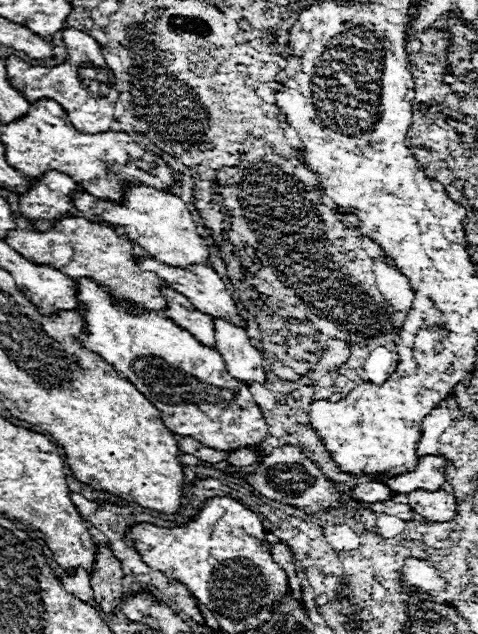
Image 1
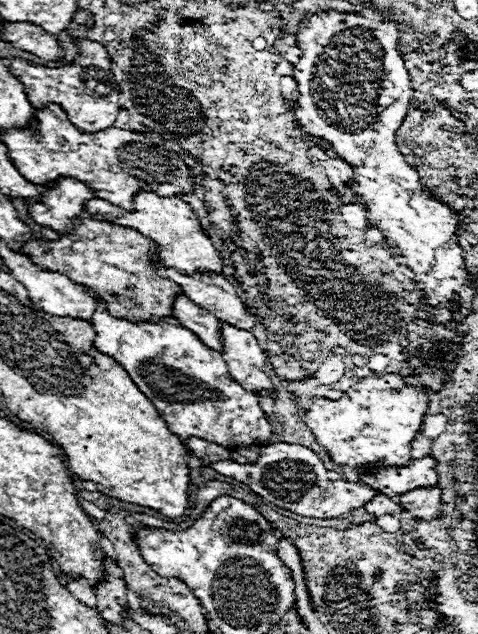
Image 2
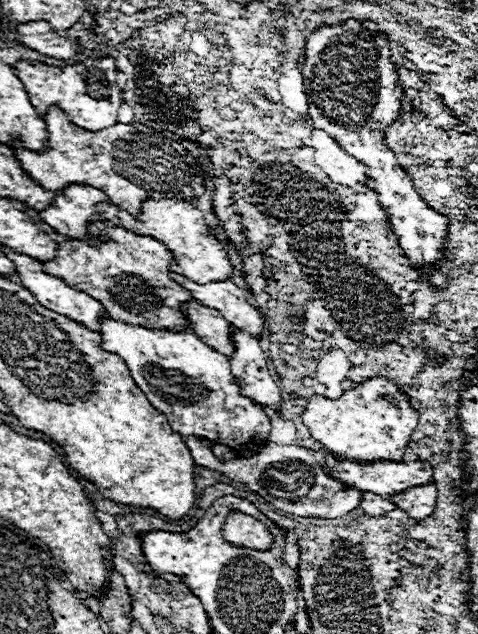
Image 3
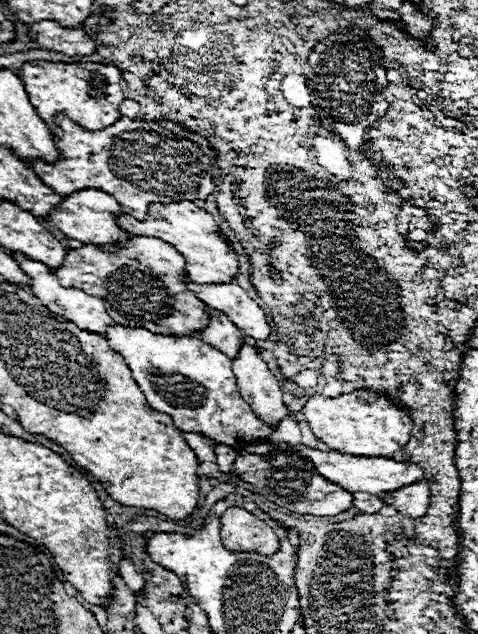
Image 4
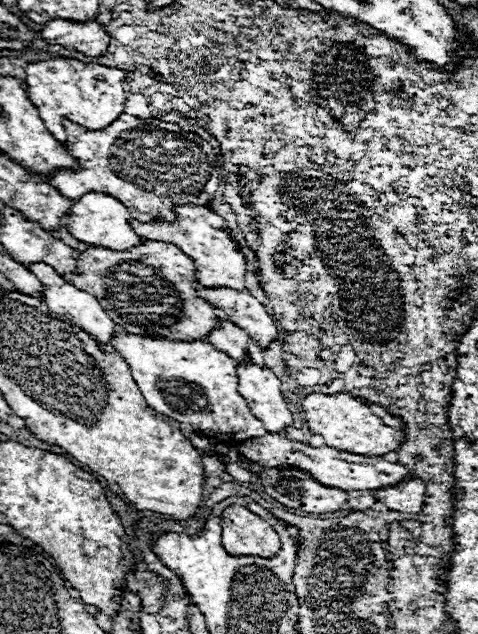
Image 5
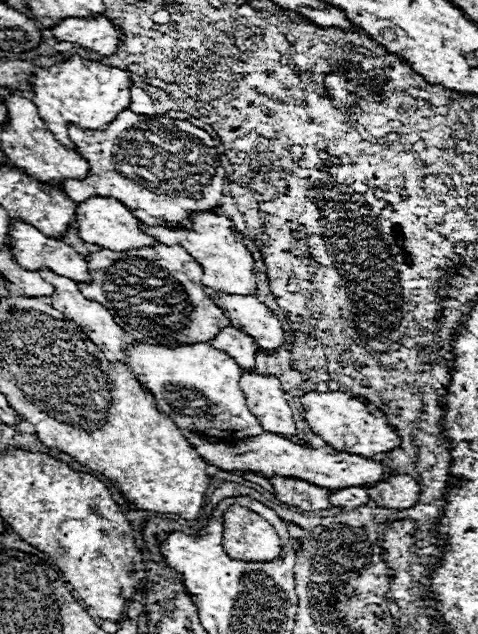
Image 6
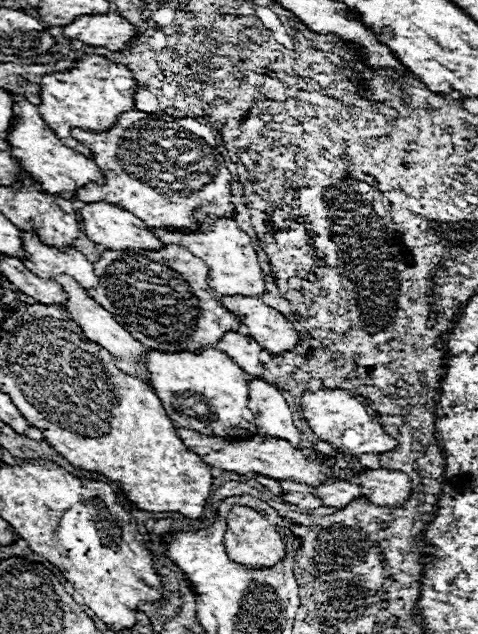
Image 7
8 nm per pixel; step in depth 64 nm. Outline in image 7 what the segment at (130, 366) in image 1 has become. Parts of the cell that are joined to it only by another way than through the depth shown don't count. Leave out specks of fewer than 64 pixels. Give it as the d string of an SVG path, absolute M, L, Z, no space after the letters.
M206 348L200 354L150 350L146 366L152 376L152 388L176 426L220 438L248 438L256 434L256 418L246 408L250 376L224 352L216 348Z

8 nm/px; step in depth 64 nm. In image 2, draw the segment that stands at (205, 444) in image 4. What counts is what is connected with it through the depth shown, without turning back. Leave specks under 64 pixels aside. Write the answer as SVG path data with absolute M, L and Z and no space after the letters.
M284 442L268 444L262 448L262 454L252 464L220 460L220 462L212 462L212 464L202 462L202 466L210 466L212 470L216 470L222 476L248 484L252 488L252 492L256 492L270 504L276 504L284 510L290 510L290 512L296 512L296 514L308 516L308 518L340 518L342 514L346 514L354 508L362 508L372 496L376 496L376 492L372 488L368 488L360 482L330 480L328 470L320 462L320 458L312 450L308 450L306 446L300 446L300 444L284 444Z

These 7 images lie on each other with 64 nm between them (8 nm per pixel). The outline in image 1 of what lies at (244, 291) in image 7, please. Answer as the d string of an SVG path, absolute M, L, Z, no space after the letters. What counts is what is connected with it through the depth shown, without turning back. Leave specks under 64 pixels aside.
M130 186L124 204L114 204L110 200L100 200L90 194L76 194L74 204L78 212L88 220L100 220L112 226L120 226L120 232L128 234L136 244L146 250L156 260L164 260L164 264L176 264L176 268L188 268L188 264L208 264L210 248L204 238L198 236L192 214L186 204L168 192L160 192L150 186Z

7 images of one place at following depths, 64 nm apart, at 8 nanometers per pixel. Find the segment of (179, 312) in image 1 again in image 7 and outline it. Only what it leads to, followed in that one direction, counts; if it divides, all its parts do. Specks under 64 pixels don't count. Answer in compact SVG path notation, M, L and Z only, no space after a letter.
M228 332L214 348L220 348L228 356L232 356L232 360L236 360L236 364L240 364L240 368L244 368L244 372L248 372L250 376L260 380L264 378L264 364L258 358L262 348L252 338L238 332Z

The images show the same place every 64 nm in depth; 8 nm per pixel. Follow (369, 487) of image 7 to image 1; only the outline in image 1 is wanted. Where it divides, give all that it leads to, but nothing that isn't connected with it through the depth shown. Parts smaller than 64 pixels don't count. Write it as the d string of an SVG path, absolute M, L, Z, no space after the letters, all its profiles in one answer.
M410 492L408 506L428 522L446 522L456 514L456 498L446 492Z

